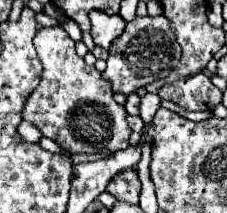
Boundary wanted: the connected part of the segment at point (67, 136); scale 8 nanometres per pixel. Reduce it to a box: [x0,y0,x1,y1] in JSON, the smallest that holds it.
[22,24,130,154]

